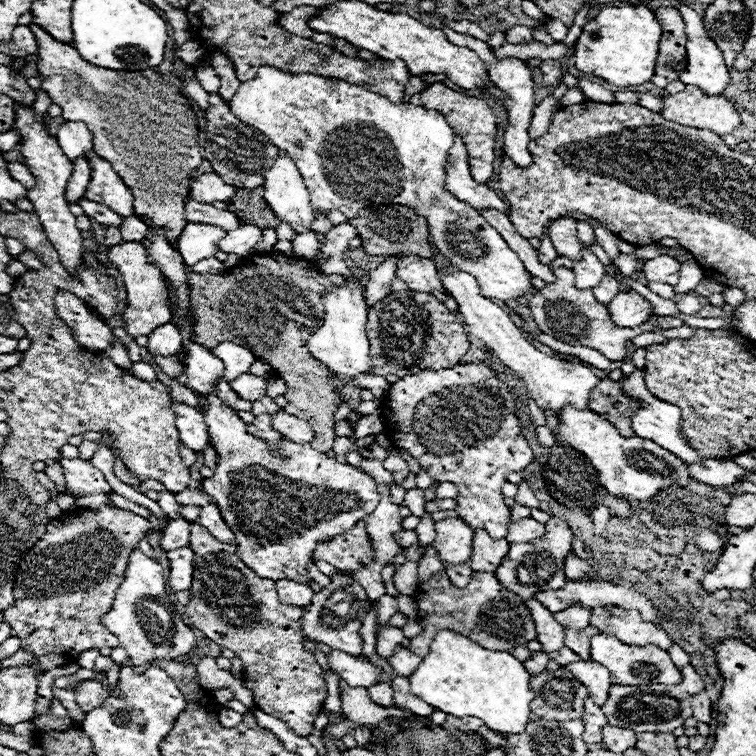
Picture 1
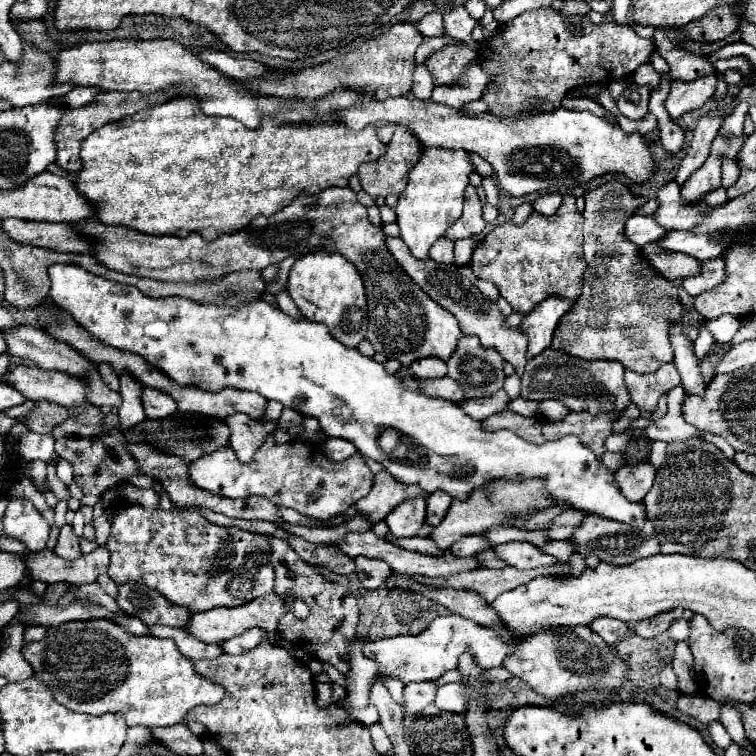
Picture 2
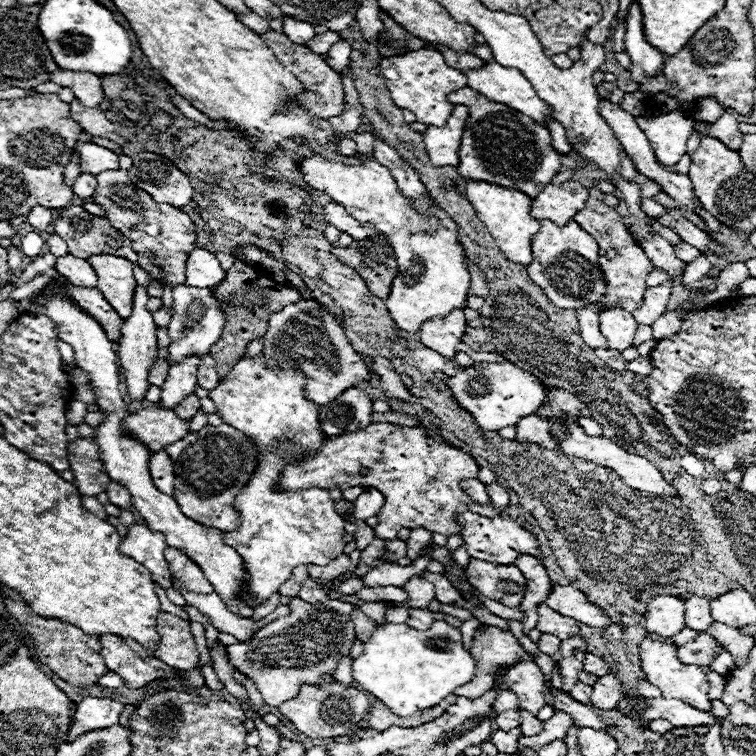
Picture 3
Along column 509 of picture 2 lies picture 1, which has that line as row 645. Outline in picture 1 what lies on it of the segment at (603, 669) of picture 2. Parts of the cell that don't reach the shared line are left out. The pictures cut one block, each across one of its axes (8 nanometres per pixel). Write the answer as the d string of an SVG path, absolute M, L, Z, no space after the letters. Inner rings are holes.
M596 608L592 610L590 626L600 632L612 634L624 644L658 644L660 648L670 648L672 640L664 632L664 628L644 622L636 610L624 608Z

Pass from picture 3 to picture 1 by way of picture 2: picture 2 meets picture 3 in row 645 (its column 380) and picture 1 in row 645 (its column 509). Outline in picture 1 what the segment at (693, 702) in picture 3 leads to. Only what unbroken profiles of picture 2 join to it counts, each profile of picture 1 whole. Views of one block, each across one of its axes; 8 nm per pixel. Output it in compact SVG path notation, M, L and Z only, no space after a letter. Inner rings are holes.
M598 634L592 638L590 644L592 644L592 650L590 650L592 660L610 670L612 684L640 686L640 684L678 684L678 682L682 682L682 674L672 664L670 654L654 644L630 646L630 644L622 644L618 638L614 638L610 634Z

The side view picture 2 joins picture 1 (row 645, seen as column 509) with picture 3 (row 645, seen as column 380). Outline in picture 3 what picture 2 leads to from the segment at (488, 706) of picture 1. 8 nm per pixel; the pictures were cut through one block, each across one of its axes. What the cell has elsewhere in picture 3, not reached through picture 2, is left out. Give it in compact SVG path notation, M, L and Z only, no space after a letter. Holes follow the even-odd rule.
M436 620L428 630L414 630L408 624L386 624L376 628L364 652L352 664L354 682L374 694L394 714L410 716L418 710L440 704L454 688L468 684L476 670L474 656L464 648L458 628ZM430 640L446 640L448 648L436 648Z

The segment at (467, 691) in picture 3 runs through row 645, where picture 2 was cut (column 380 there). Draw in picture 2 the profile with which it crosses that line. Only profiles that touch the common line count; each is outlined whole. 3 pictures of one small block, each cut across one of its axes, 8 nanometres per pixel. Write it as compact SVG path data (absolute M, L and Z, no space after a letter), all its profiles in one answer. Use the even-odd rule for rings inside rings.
M382 470L374 476L374 486L370 494L358 500L356 508L358 508L358 514L364 514L364 516L368 514L370 522L380 522L386 518L390 510L394 510L394 506L418 496L426 500L430 494L422 494L422 490L418 490L418 486L414 484L398 482L394 476Z

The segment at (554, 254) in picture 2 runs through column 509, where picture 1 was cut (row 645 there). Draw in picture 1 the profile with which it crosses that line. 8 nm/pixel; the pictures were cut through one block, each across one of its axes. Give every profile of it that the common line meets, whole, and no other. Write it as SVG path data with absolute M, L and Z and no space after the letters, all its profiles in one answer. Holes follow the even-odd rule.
M196 522L190 524L190 548L202 558L194 560L192 600L186 604L192 626L236 652L244 664L244 684L252 690L258 710L284 720L298 736L308 736L324 706L326 684L316 658L302 646L302 608L280 602L274 580L258 578L238 558L234 546L214 540Z

